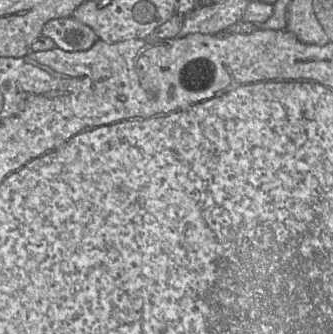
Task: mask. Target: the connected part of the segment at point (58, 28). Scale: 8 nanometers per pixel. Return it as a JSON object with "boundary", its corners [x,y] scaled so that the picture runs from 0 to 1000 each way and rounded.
{"boundary":[[[219,48],[144,63],[123,105],[153,114],[168,141],[204,156],[264,150],[294,123],[291,102]]]}

